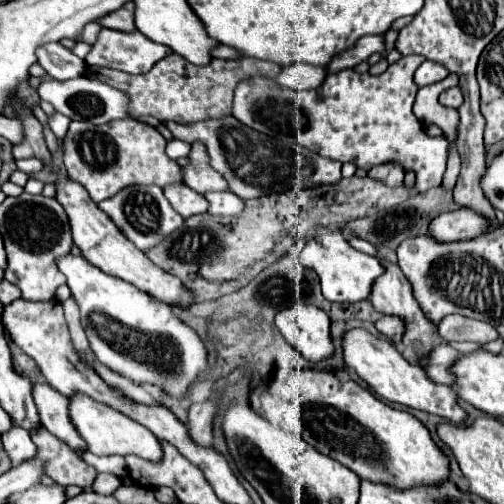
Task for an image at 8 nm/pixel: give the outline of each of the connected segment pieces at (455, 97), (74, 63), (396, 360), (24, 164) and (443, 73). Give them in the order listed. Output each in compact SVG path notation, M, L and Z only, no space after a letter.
M452 87L452 89L444 91L444 93L440 95L440 103L446 105L446 107L454 107L454 109L458 109L458 107L464 103L462 91L460 91L458 87Z
M46 43L46 47L38 47L38 65L54 79L74 79L82 77L86 63L72 55L70 49L60 43Z
M350 329L342 337L342 349L344 349L344 363L352 367L368 383L368 387L374 389L386 401L420 409L420 411L444 417L452 423L464 423L466 413L458 405L456 391L452 387L432 383L422 371L422 367L408 363L388 339L378 339L366 329Z
M36 158L16 161L16 165L18 165L18 169L24 171L24 173L36 173L36 171L40 171L40 169L43 168L43 163Z
M424 61L424 63L416 69L414 79L416 79L416 83L418 83L420 87L424 87L424 85L430 85L430 83L438 83L440 79L448 77L448 73L450 73L450 71L448 71L442 63Z

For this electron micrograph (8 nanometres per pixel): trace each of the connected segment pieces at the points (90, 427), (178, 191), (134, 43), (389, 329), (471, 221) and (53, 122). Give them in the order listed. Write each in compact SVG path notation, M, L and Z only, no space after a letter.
M74 395L70 399L70 419L82 439L88 443L88 451L92 451L94 455L136 455L152 463L162 461L162 445L158 437L150 429L142 427L134 419L128 419L126 415L104 403L96 403L86 395Z
M184 183L166 187L166 189L164 189L164 195L166 195L166 199L170 201L170 205L172 205L184 219L208 211L208 203L206 203L204 195L198 195L194 189L186 187Z
M100 29L96 43L86 55L86 63L140 75L150 71L154 63L168 57L170 53L172 51L168 47L150 41L140 31L124 33L114 29Z
M384 315L376 321L376 329L380 329L382 335L386 335L394 345L402 343L402 335L406 331L406 325L396 315Z
M458 209L458 211L446 211L432 219L428 233L432 233L440 241L462 241L472 239L488 233L492 229L492 223L484 219L484 215L470 211L470 209Z
M48 117L48 123L50 123L50 127L58 139L62 139L66 135L66 129L68 129L66 121L68 119L62 119L62 117Z

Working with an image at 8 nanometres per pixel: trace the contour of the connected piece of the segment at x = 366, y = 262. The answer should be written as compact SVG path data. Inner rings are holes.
M316 227L314 235L308 239L302 239L302 241L304 241L304 247L300 249L300 265L304 269L314 269L314 273L320 277L322 295L328 301L356 303L356 301L368 299L374 279L384 273L384 267L380 265L380 261L372 255L352 249L340 229ZM312 247L314 247L314 251L312 251Z

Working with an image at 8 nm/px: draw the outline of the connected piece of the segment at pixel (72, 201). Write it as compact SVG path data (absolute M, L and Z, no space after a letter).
M58 177L56 181L56 201L64 207L68 221L70 221L70 229L72 229L72 237L76 247L82 251L82 255L96 265L98 269L102 269L108 275L120 277L132 285L136 285L140 291L152 295L158 301L164 301L168 305L182 305L186 301L190 301L190 291L186 291L186 287L180 285L180 279L158 269L142 251L138 251L134 247L134 243L130 243L122 231L118 231L118 227L114 227L112 219L100 211L96 207L96 203L90 199L90 195L84 191L84 187L80 183L70 181L68 177Z

